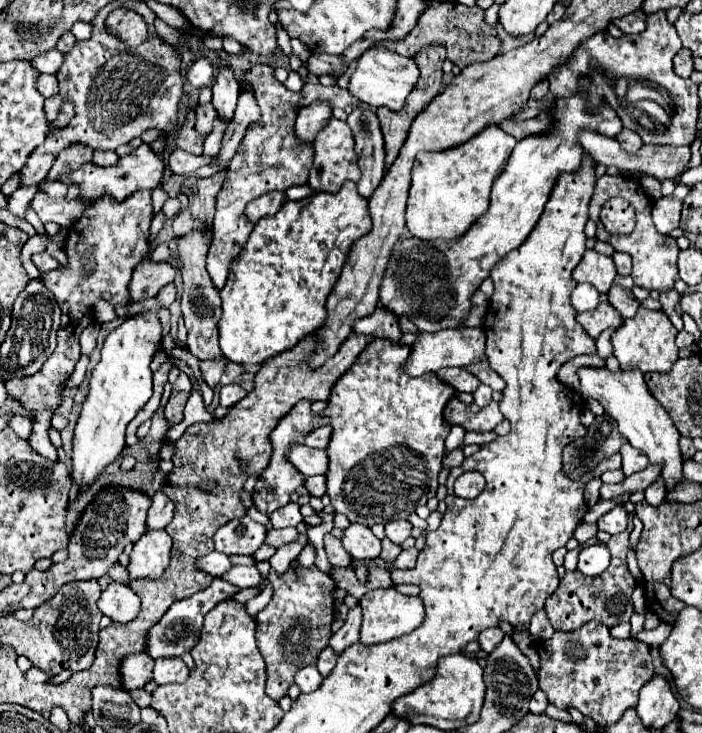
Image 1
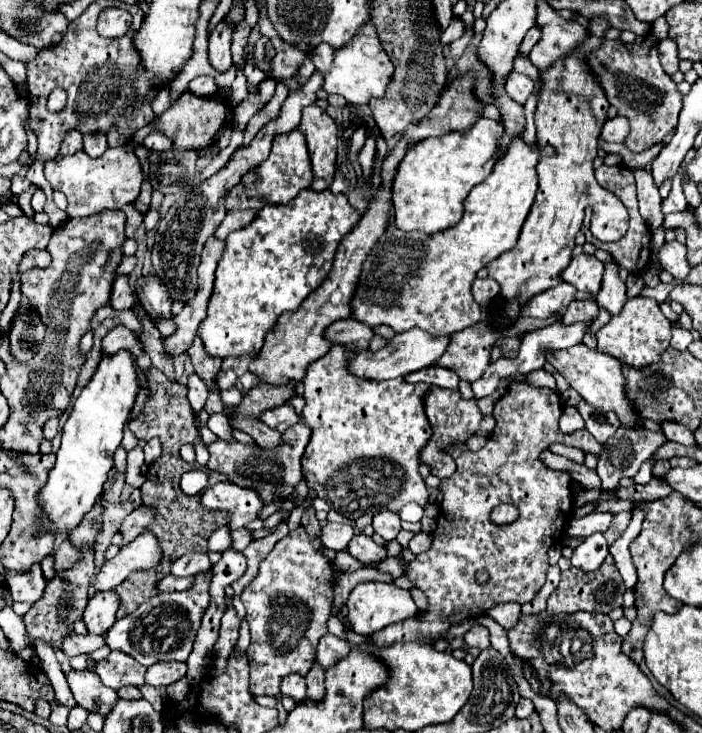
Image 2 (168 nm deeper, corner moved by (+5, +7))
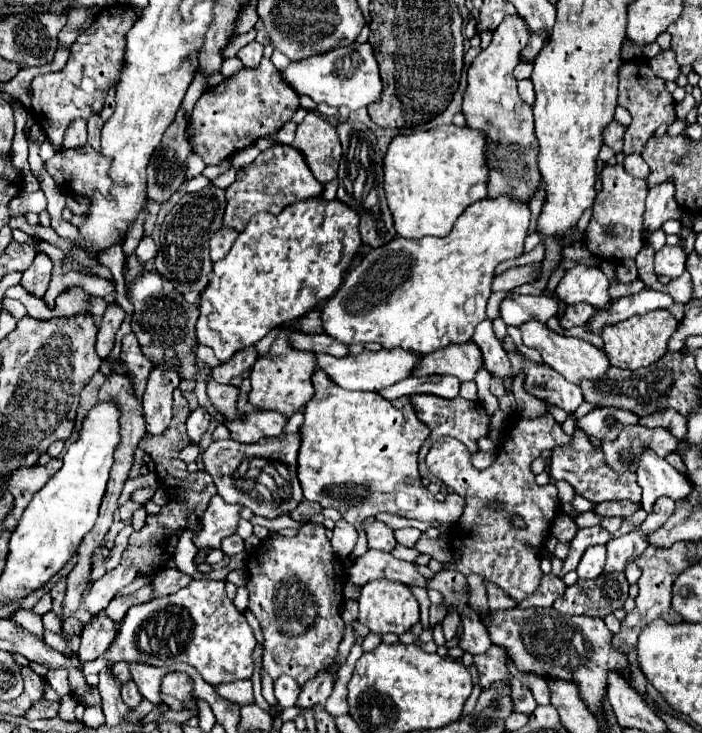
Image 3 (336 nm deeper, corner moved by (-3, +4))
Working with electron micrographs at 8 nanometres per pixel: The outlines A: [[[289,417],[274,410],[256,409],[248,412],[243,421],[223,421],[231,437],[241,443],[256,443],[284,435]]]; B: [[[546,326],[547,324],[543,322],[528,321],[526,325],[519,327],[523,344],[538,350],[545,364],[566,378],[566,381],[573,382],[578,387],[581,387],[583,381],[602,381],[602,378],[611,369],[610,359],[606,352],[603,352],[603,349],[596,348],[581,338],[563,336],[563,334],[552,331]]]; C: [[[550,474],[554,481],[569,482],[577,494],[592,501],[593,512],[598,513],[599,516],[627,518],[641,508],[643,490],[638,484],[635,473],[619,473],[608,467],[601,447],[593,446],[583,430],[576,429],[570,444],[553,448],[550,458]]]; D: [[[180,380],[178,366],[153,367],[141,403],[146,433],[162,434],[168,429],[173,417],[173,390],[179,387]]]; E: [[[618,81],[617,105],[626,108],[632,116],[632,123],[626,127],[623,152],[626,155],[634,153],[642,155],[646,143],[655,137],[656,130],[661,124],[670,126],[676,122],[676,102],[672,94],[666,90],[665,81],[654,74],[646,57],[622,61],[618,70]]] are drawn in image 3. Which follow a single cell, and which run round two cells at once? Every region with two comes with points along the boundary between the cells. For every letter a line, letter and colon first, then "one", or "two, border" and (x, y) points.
A: one
B: one
C: two, border (640, 501), (613, 499), (601, 501), (594, 505)
D: one
E: one

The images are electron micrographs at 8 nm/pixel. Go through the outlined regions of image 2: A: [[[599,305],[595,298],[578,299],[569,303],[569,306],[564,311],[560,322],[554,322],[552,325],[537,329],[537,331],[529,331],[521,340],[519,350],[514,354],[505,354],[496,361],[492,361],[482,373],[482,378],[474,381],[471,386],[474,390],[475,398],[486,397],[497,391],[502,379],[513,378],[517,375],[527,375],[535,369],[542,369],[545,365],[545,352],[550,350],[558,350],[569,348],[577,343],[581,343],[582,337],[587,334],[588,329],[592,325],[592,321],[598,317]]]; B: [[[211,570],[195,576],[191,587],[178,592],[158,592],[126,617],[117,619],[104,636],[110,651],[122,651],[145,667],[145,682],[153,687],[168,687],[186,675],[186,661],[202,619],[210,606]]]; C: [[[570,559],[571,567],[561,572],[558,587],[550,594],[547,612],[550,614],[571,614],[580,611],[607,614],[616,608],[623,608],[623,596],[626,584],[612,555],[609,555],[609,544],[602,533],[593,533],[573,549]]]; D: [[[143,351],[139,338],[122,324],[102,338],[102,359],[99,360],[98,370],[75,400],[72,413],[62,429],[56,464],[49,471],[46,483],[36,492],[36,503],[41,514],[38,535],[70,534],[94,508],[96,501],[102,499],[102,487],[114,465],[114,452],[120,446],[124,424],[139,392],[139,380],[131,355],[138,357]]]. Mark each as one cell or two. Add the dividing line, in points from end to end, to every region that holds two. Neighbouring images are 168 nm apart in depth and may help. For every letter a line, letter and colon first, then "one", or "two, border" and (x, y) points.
A: two, border (560, 321), (565, 324), (579, 321), (591, 322)
B: two, border (185, 662), (154, 662), (145, 668)
C: two, border (608, 554), (596, 570), (586, 572), (576, 566), (571, 566)
D: two, border (131, 354), (126, 349), (122, 349), (114, 354), (102, 356)

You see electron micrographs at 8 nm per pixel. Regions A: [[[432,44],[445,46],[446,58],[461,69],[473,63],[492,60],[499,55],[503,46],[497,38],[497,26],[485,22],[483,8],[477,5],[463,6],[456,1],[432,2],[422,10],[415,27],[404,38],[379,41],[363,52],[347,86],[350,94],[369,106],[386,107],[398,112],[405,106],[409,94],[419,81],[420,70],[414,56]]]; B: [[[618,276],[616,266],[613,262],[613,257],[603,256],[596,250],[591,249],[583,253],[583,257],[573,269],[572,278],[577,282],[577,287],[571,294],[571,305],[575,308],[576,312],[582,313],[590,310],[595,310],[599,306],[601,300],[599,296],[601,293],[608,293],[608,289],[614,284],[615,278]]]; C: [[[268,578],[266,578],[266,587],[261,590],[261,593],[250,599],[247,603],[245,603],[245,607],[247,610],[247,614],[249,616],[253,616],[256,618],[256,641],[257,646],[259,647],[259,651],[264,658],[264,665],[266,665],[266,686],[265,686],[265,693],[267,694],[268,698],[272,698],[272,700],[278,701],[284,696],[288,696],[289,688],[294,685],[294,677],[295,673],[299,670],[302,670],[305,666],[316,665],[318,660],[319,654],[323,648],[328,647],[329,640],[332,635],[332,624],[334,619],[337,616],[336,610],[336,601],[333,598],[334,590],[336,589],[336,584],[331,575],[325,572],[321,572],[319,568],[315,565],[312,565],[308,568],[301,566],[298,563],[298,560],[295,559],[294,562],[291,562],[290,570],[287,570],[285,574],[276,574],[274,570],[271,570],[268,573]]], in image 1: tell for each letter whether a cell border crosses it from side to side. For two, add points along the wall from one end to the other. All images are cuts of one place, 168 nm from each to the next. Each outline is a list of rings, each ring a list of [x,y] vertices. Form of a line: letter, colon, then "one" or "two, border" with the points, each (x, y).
A: two, border (370, 49), (381, 46), (402, 55), (413, 57)
B: two, border (577, 283), (588, 281), (600, 293)
C: two, border (268, 578), (272, 595), (256, 617)

